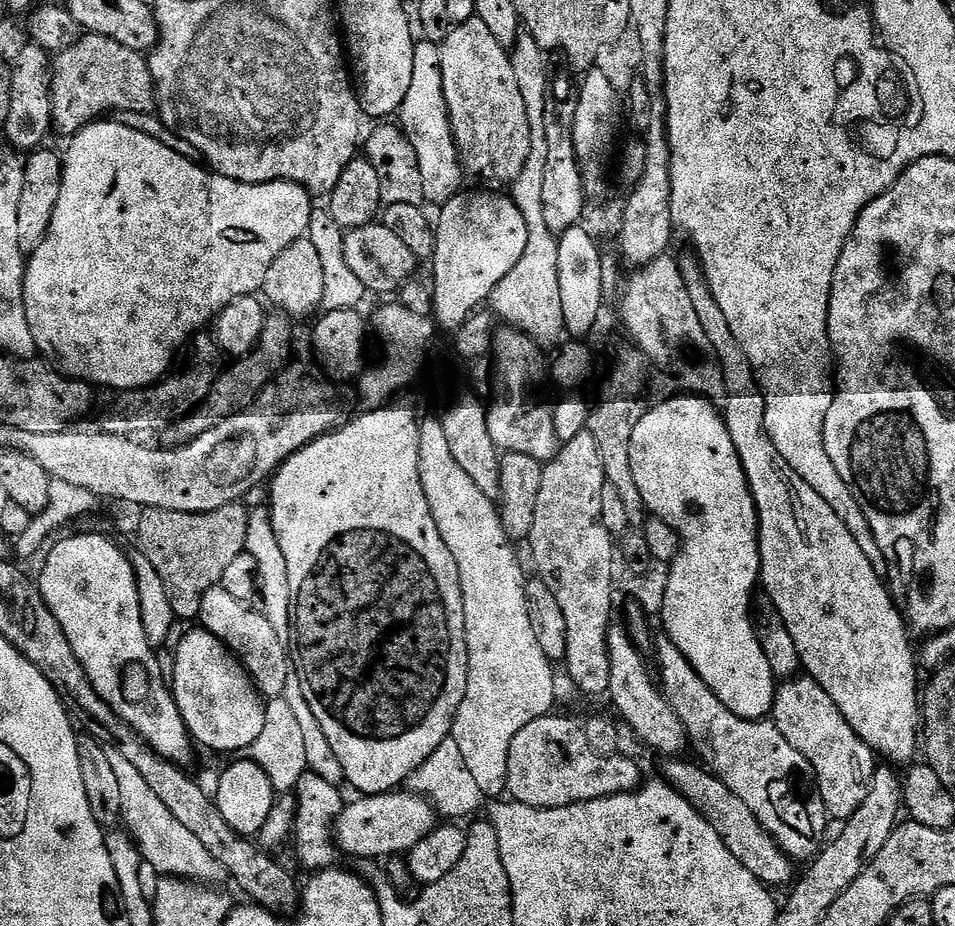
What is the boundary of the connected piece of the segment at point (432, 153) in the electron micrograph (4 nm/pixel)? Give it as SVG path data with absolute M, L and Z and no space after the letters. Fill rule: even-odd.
M421 39L414 50L414 76L410 78L410 90L406 102L398 113L399 127L403 128L414 154L418 154L418 170L422 170L424 199L430 205L442 206L451 196L461 191L466 173L456 152L452 127L448 121L448 107L442 94L440 74L440 49L430 41Z

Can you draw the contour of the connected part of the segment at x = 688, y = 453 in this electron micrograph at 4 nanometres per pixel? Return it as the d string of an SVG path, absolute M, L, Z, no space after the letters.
M680 394L684 396L672 396L665 404L660 404L657 408L652 408L643 413L636 421L632 437L630 438L630 470L634 470L634 482L638 485L638 494L642 494L642 502L645 509L651 515L662 518L666 526L670 526L681 538L680 552L676 559L672 561L667 569L669 585L666 586L665 604L662 611L664 618L663 635L686 654L690 666L710 686L710 690L738 718L747 720L763 720L772 711L772 704L776 700L776 690L778 681L775 674L770 670L770 662L766 662L766 654L762 654L762 646L758 642L758 634L754 623L754 593L760 584L760 523L756 513L756 503L752 497L752 491L748 485L746 474L742 470L742 462L738 458L738 450L734 450L734 442L730 438L728 423L725 422L721 409L713 401L699 394Z

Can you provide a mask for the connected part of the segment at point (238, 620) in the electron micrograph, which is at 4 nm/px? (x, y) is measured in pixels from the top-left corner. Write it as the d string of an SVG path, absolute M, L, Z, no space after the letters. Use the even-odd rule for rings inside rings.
M219 586L206 590L198 617L199 623L210 634L214 634L244 665L256 689L265 698L283 697L286 690L287 670L290 667L290 652L285 641L278 638L274 626L270 626L263 611L251 604L238 602ZM256 611L256 612L255 612Z

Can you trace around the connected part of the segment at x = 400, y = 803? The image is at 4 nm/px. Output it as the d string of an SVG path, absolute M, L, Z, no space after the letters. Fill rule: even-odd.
M407 790L381 792L379 796L361 795L360 800L345 803L344 811L337 818L334 840L352 858L396 856L407 854L422 838L437 827L438 813L422 796ZM344 847L344 848L343 848Z

